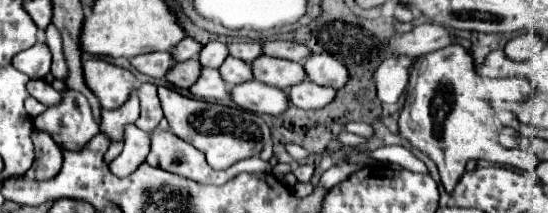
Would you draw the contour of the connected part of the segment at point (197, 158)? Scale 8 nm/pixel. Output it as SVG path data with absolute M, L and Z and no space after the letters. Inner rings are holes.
M153 131L153 135L151 135L151 151L147 155L147 163L153 165L153 167L161 167L161 169L165 169L169 173L177 173L181 177L187 177L191 181L205 183L205 185L223 185L225 181L233 179L233 177L242 172L269 173L271 171L270 163L256 156L241 160L228 169L225 169L225 171L215 171L215 169L211 169L207 165L205 155L199 149L195 149L193 145L177 139L177 135L173 135L171 131Z

